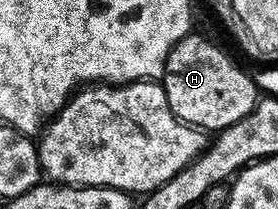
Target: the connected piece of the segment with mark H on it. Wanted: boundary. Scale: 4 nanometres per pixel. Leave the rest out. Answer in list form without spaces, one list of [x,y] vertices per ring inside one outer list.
[[[188,33],[169,54],[161,80],[173,113],[183,123],[218,133],[241,121],[257,102],[254,78],[246,75],[225,52],[196,33]]]

